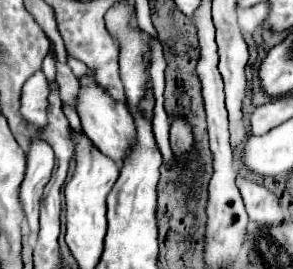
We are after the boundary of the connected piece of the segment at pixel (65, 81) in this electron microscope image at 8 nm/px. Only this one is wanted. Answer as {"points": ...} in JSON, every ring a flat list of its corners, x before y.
{"points":[[53,42,49,46,49,50,51,50,53,60,55,60,55,66,57,66,57,82,59,82,59,90,61,90,61,100,75,106,77,104,77,92,79,92,77,78,75,78,75,74,71,72,71,68,67,64,61,64,55,58,55,44]]}

